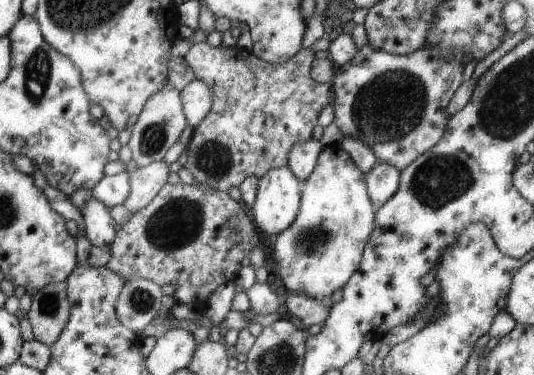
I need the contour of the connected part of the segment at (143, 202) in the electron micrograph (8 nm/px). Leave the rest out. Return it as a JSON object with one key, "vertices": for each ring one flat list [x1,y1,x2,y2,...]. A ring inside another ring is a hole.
{"vertices":[[162,160,139,167,130,175,130,192,122,203,129,214,135,215,153,201,159,190,168,183,169,172,169,164]]}

